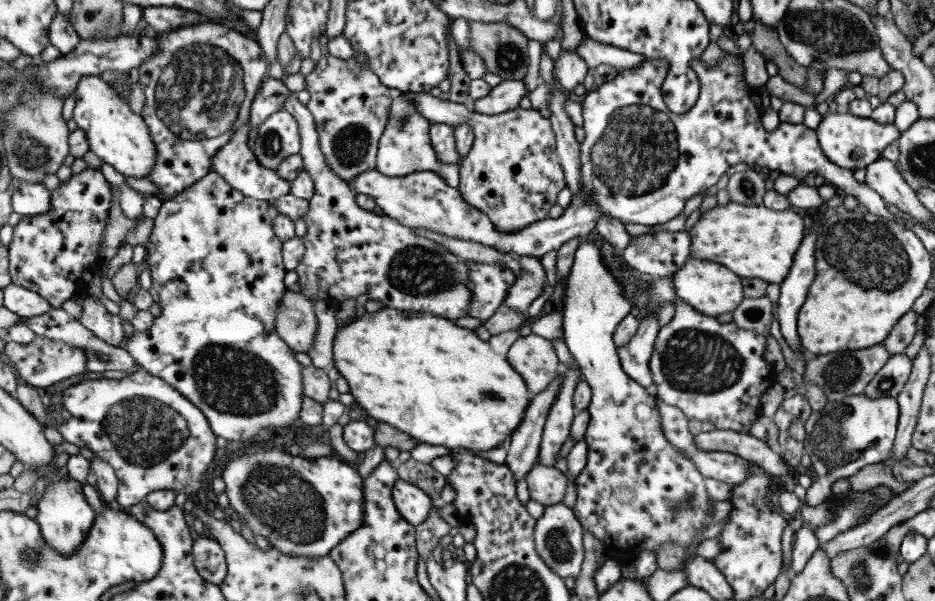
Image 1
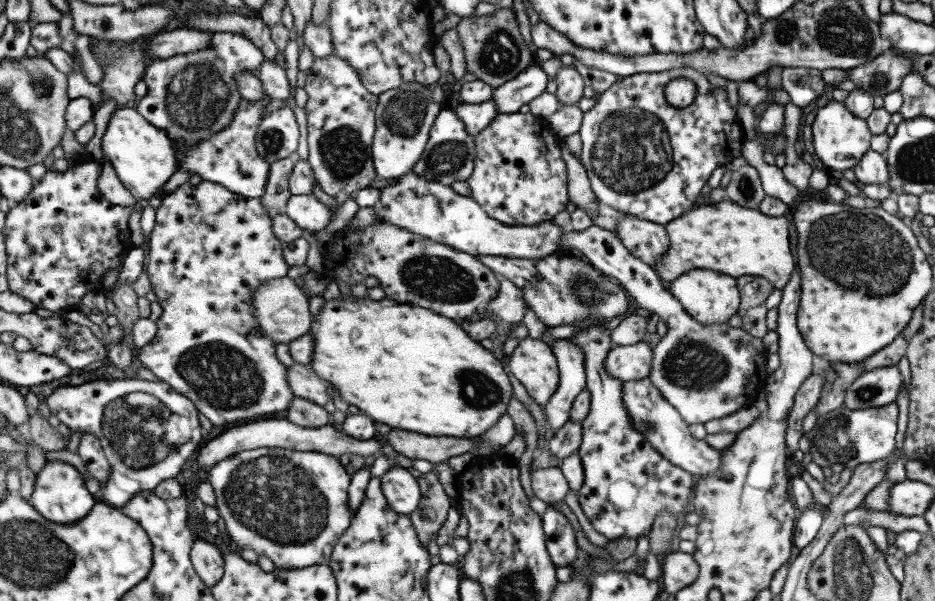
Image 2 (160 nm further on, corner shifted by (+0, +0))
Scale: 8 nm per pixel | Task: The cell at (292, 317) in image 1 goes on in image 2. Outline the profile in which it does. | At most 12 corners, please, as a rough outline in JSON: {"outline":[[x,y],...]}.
{"outline":[[283,275],[259,283],[250,313],[276,344],[304,338],[306,294]]}

